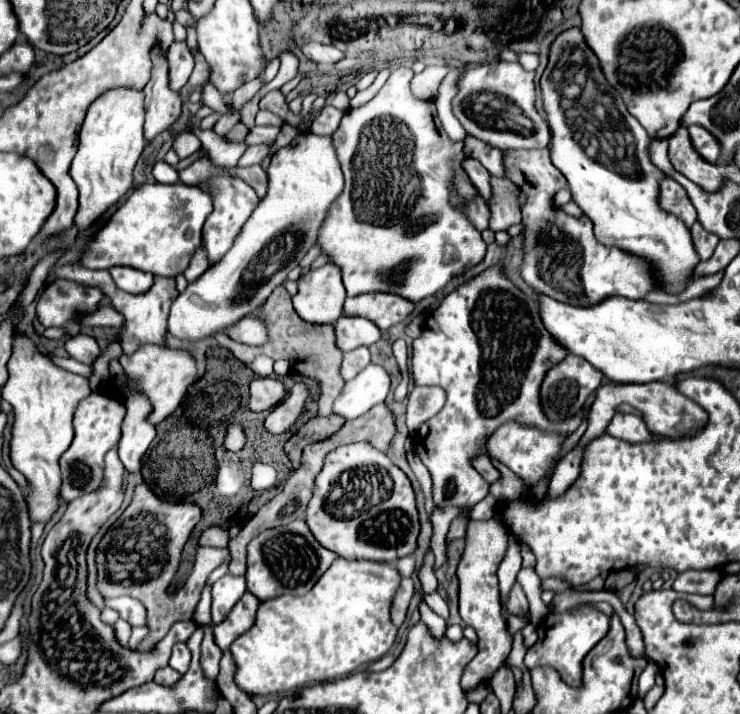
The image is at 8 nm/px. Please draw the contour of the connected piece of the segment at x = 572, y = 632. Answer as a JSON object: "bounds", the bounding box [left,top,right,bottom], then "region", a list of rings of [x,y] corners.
{"bounds":[525,607,609,687],"region":[[[581,607],[577,613],[569,613],[569,611],[551,613],[537,627],[539,639],[527,651],[525,665],[529,669],[539,667],[539,665],[551,665],[561,673],[561,677],[563,677],[563,681],[567,681],[567,685],[579,687],[581,677],[583,677],[583,659],[607,635],[607,631],[609,631],[609,617],[591,607]]]}

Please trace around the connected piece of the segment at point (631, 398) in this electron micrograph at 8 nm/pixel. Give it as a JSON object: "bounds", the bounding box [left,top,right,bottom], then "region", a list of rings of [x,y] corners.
{"bounds":[579,379,707,445],"region":[[[607,379],[595,391],[595,401],[589,409],[589,427],[587,427],[585,435],[581,437],[579,445],[583,445],[583,441],[589,441],[591,437],[597,437],[603,433],[603,425],[607,425],[607,421],[611,419],[611,413],[615,413],[619,403],[629,403],[631,407],[635,407],[643,417],[647,417],[649,431],[659,433],[659,435],[667,435],[667,437],[683,437],[683,433],[697,433],[707,423],[707,413],[695,401],[681,395],[673,383],[667,383],[667,381],[613,383]]]}

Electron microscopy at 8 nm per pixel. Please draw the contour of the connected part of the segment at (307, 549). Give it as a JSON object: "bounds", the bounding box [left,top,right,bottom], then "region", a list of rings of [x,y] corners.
{"bounds":[247,519,337,601],"region":[[[297,519],[293,521],[291,525],[285,525],[285,527],[277,527],[277,529],[269,529],[269,531],[263,531],[261,535],[257,535],[249,547],[247,547],[247,589],[259,597],[259,601],[267,601],[267,599],[273,599],[273,597],[279,597],[279,595],[305,595],[317,581],[319,577],[331,567],[331,563],[337,559],[337,555],[329,549],[323,549],[323,545],[313,537],[311,529],[307,527],[307,523],[303,519]]]}

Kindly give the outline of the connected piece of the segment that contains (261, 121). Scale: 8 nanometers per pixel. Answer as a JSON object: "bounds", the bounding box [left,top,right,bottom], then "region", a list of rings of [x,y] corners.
{"bounds":[255,111,283,127],"region":[[[259,111],[255,123],[257,123],[257,125],[275,125],[275,127],[281,127],[283,119],[277,117],[277,115],[271,113],[271,111]]]}

